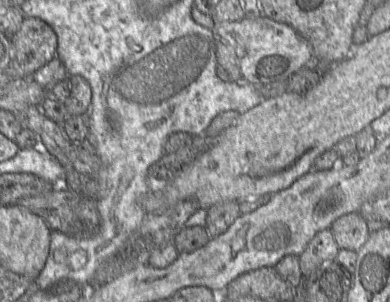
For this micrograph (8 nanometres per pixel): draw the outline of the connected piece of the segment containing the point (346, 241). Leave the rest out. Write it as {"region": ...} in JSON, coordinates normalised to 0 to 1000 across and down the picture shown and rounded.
{"region":[[[918,702],[872,715],[844,758],[872,825],[913,834],[923,828],[949,778],[941,728]]]}

